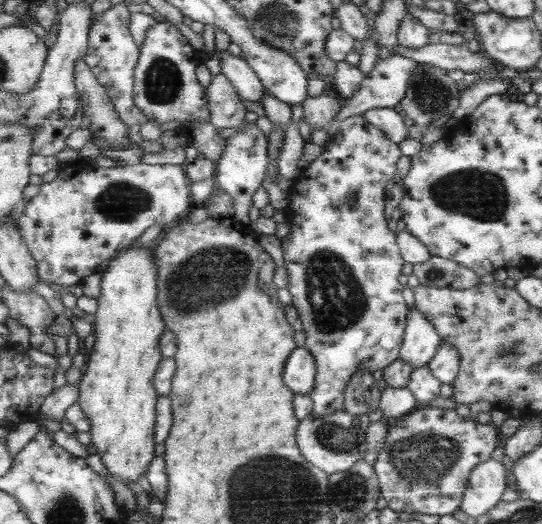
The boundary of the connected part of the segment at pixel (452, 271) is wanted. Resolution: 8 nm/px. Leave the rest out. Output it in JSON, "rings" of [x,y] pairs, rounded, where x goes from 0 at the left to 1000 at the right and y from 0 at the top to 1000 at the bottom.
{"rings":[[[795,489],[784,502],[764,504],[762,527],[771,531],[777,544],[790,548],[812,548],[823,552],[865,552],[875,544],[887,540],[886,529],[878,525],[878,519],[871,519],[867,513],[841,504],[830,494],[817,494],[806,489]]]}

